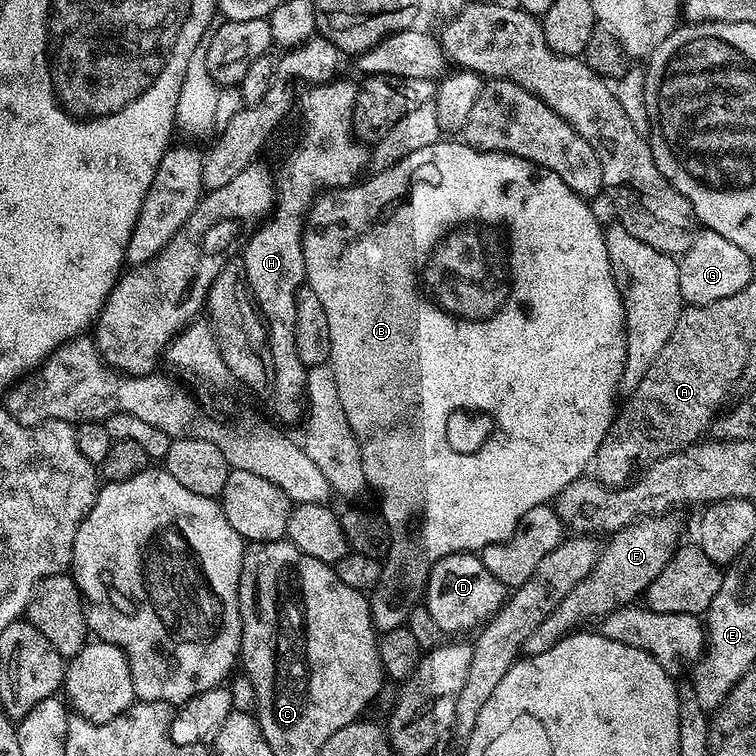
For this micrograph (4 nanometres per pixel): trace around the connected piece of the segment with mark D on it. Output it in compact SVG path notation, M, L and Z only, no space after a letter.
M455 552L442 558L428 572L428 586L423 599L430 618L445 633L460 632L463 628L479 629L496 611L504 605L506 589L490 570L480 561L479 555L471 552Z

